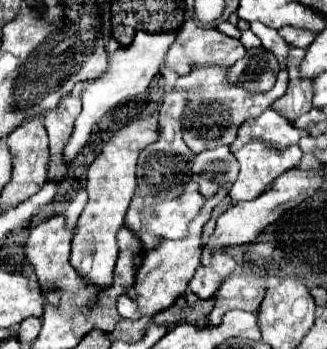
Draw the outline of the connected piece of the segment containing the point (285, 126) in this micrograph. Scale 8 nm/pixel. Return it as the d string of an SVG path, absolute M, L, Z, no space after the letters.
M266 109L258 119L252 119L238 129L238 137L230 145L230 151L236 153L238 149L242 149L242 145L246 145L246 141L252 141L252 139L262 139L268 145L274 145L274 149L286 149L298 143L300 137L304 135L308 135L308 131L294 127L276 111Z

